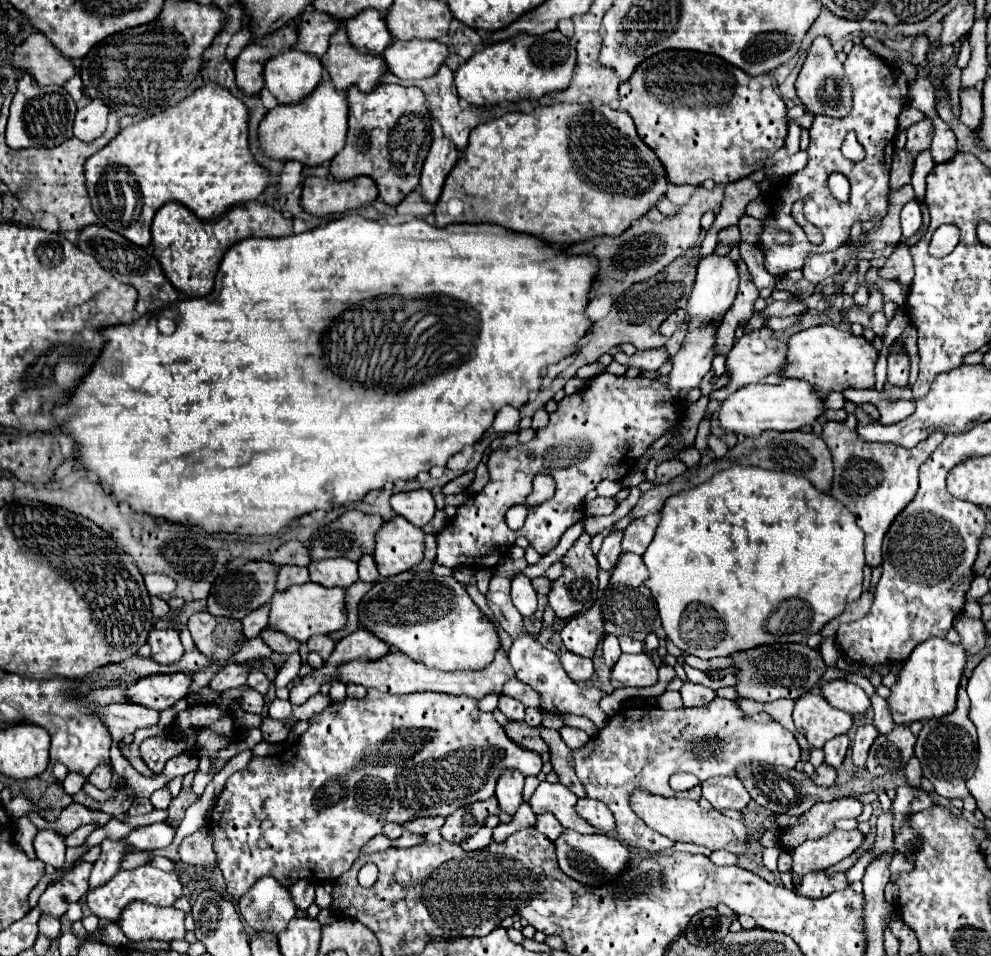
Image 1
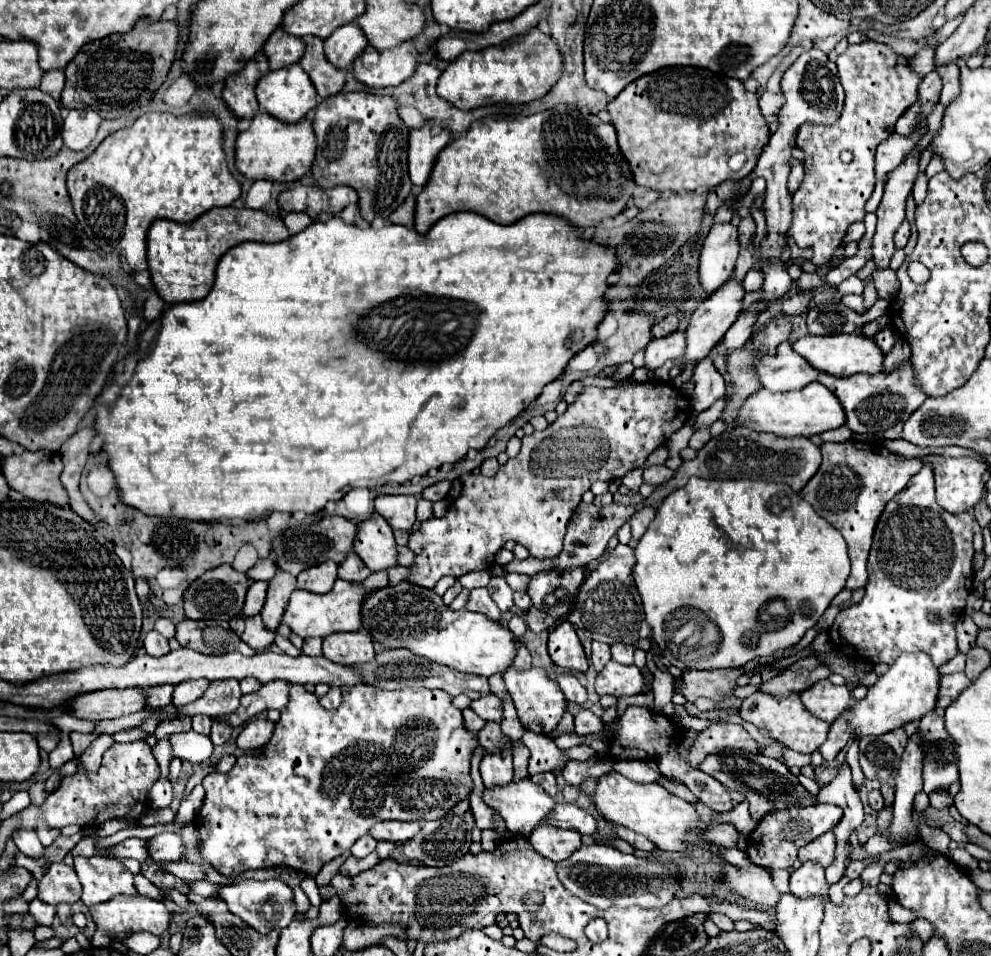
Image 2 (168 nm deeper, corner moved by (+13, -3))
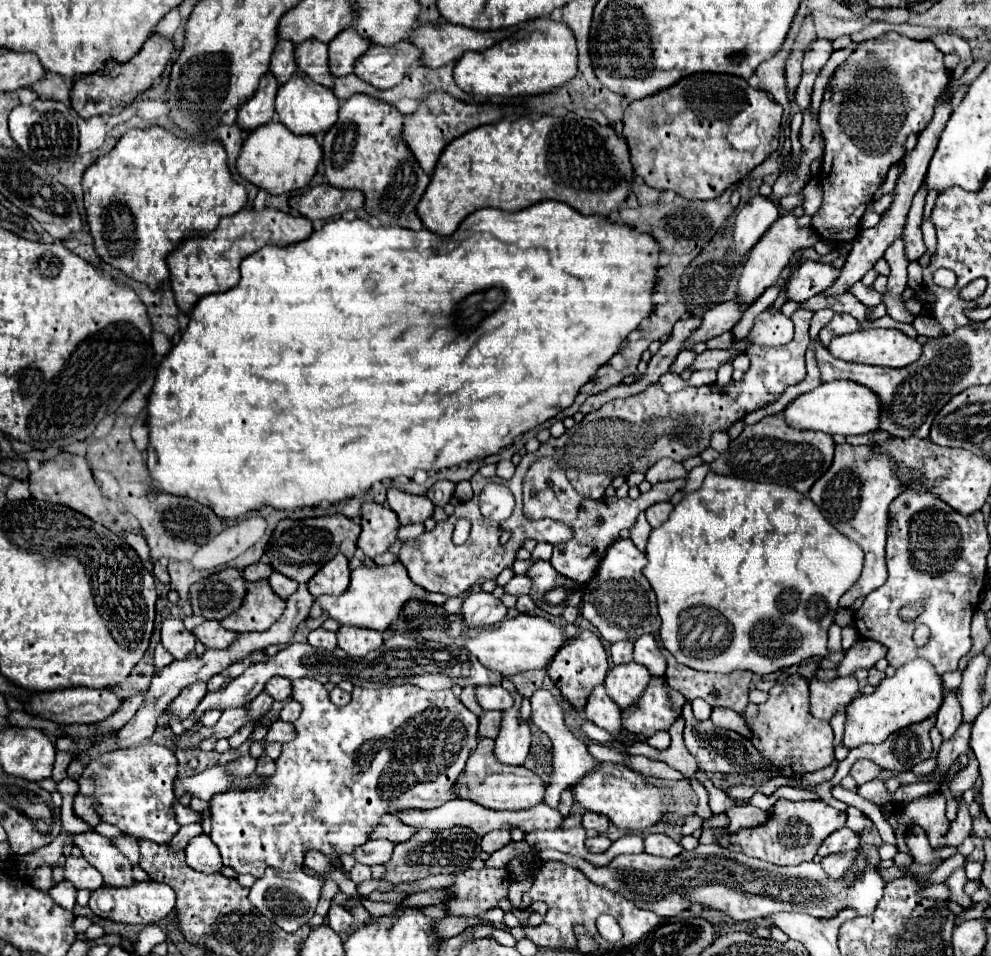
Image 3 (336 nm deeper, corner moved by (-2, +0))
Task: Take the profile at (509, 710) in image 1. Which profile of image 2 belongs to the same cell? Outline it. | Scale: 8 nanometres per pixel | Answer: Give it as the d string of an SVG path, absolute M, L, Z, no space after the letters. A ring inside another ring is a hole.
M489 693L489 695L481 697L481 699L475 699L471 703L471 709L485 721L501 723L501 719L503 719L503 701L493 693Z

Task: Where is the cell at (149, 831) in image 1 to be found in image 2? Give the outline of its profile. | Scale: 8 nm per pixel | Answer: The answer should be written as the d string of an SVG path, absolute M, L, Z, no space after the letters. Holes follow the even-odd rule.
M161 833L147 841L147 851L153 861L179 861L181 859L181 837L177 833Z

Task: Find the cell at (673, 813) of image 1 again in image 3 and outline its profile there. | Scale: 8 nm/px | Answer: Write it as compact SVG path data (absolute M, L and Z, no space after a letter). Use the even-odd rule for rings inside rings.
M600 762L594 766L586 776L582 776L574 786L572 786L576 802L596 814L604 814L610 818L610 822L620 828L620 830L632 830L632 832L642 832L654 824L658 824L668 810L668 790L658 788L654 784L648 784L640 774L632 772L624 764L616 762Z

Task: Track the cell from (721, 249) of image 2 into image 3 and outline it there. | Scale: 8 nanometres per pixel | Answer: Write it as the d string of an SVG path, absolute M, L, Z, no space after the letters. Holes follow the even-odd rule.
M762 194L752 196L746 202L746 206L738 212L734 226L734 248L740 254L748 254L776 218L778 218L776 202Z

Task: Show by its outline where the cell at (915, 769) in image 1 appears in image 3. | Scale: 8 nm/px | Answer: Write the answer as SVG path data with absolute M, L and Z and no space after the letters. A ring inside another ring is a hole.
M950 690L944 694L942 706L940 706L936 716L938 716L936 728L942 732L944 740L948 740L956 732L956 728L962 724L962 708L960 708L956 690Z

